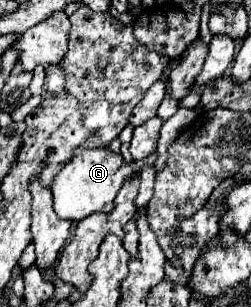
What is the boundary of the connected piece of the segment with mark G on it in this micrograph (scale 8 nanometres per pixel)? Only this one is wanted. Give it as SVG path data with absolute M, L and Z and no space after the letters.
M79 148L75 150L73 158L59 170L59 174L53 178L53 208L59 218L67 218L71 222L77 222L91 212L111 212L114 208L115 196L123 184L123 180L131 174L140 170L140 166L153 165L157 159L154 153L147 158L139 161L132 161L131 164L125 164L119 154L113 154L109 148Z

